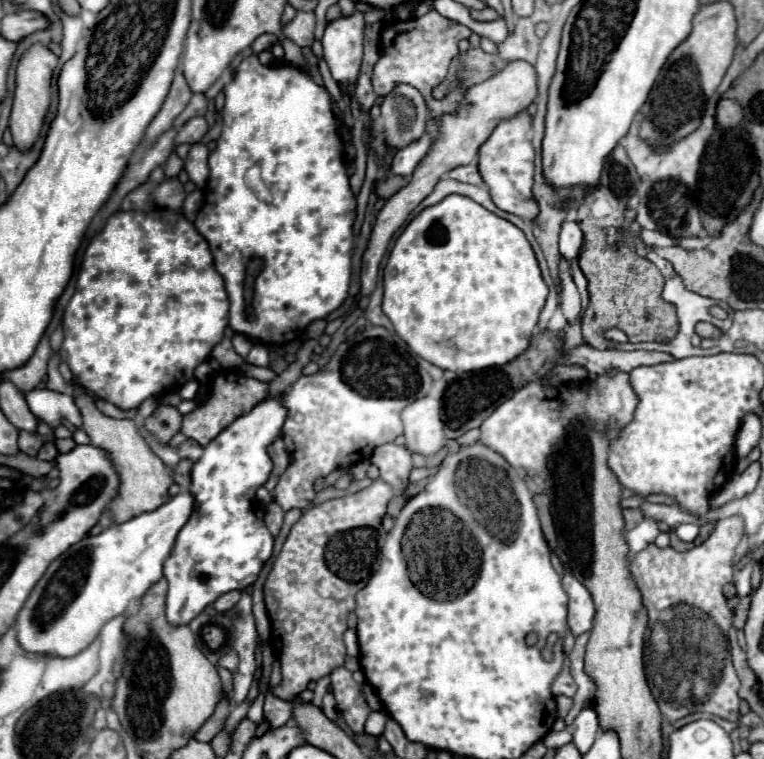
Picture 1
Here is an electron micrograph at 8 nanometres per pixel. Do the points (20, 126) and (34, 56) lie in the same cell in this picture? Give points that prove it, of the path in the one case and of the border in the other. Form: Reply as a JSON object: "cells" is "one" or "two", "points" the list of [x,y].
{"cells":"one","points":[[26,104]]}

